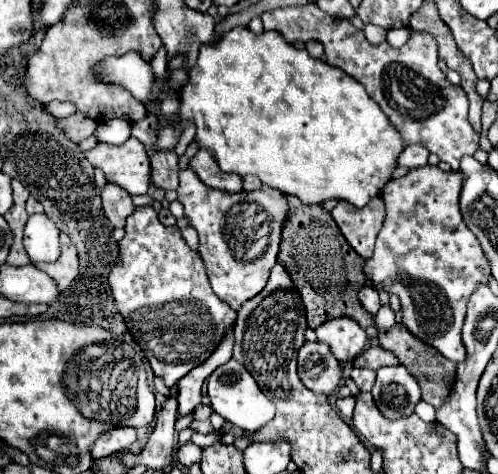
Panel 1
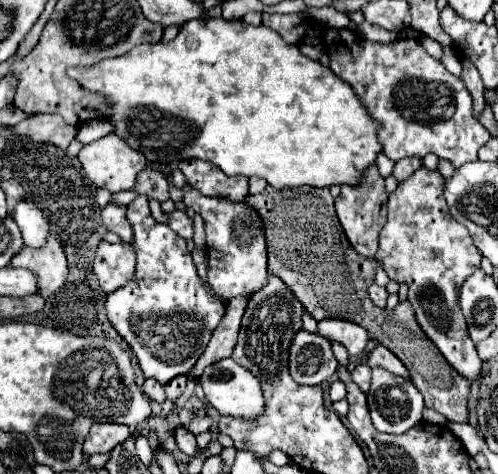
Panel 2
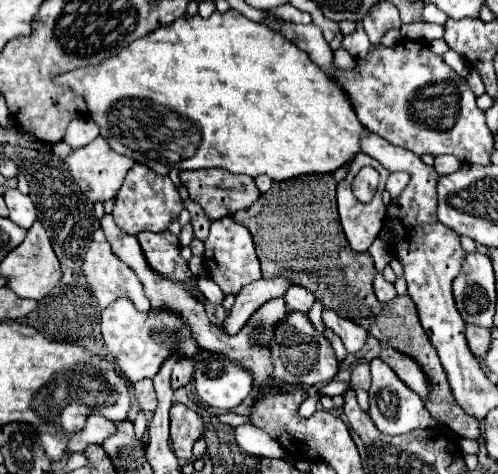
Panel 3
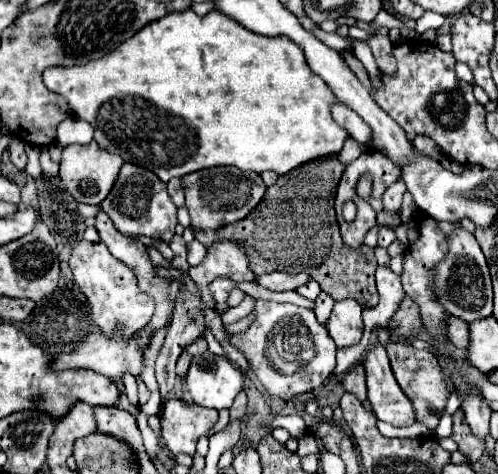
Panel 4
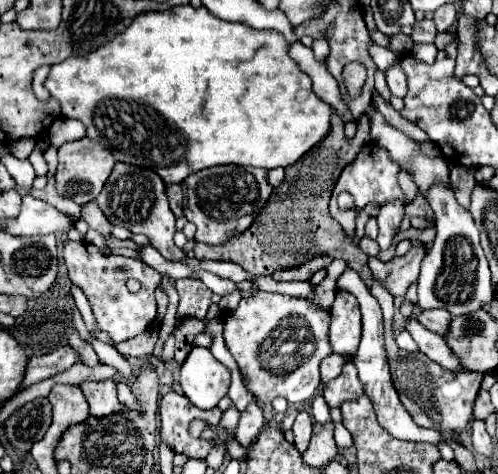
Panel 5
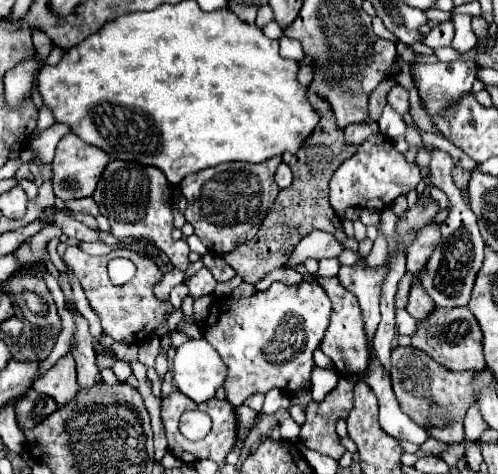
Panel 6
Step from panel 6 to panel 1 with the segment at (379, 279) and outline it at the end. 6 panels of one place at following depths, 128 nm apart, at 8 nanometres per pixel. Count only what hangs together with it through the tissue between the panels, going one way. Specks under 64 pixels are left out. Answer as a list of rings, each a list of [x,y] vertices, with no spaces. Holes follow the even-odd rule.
[[[404,366],[380,368],[372,396],[384,418],[398,420],[414,414],[414,406],[420,402],[420,386]]]

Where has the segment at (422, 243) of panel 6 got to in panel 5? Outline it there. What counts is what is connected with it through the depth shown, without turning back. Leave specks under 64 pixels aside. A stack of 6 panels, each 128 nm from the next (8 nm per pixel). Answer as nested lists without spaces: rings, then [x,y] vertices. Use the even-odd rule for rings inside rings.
[[[412,246],[406,256],[392,258],[390,262],[380,262],[374,256],[368,256],[368,266],[392,296],[404,296],[408,286],[418,280],[418,266],[426,256],[426,246]]]

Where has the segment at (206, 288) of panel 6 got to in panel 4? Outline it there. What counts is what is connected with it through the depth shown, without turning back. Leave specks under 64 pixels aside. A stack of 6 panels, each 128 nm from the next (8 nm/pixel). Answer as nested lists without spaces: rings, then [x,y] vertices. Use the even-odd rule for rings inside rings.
[[[184,286],[176,298],[172,324],[164,340],[164,346],[160,350],[160,356],[156,360],[156,380],[160,384],[162,402],[174,390],[174,384],[176,384],[174,366],[176,366],[180,352],[188,344],[192,344],[196,338],[200,338],[204,328],[206,328],[206,322],[204,322],[202,300]]]

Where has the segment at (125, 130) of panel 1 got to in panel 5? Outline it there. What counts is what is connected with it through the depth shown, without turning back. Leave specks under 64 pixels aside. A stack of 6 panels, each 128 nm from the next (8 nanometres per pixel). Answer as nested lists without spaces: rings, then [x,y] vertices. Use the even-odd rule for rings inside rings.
[[[56,118],[54,124],[48,130],[48,138],[50,138],[50,146],[58,148],[64,142],[72,142],[72,140],[80,140],[86,136],[86,128],[80,120],[72,120],[72,118]]]

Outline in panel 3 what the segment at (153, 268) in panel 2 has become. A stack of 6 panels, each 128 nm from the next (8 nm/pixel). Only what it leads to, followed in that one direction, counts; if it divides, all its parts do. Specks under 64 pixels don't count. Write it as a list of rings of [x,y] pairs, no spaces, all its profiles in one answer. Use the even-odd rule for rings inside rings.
[[[140,232],[138,236],[138,242],[146,254],[146,260],[148,264],[176,280],[176,282],[186,282],[186,278],[190,276],[190,270],[188,270],[188,264],[180,258],[180,242],[176,236],[172,236],[170,232]],[[120,298],[102,312],[102,320],[104,348],[116,362],[120,374],[132,384],[142,378],[152,378],[168,352],[184,352],[184,356],[194,356],[198,352],[198,344],[192,340],[190,328],[176,314],[156,310],[142,314],[128,298]]]

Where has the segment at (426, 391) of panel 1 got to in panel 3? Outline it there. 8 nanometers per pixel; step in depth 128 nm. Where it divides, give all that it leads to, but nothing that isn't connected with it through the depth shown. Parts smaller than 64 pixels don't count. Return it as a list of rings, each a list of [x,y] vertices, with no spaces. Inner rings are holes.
[[[306,174],[284,182],[274,182],[270,192],[260,196],[258,204],[250,206],[244,212],[234,214],[232,220],[250,230],[264,278],[244,286],[236,294],[236,302],[224,322],[226,334],[236,334],[262,304],[270,302],[272,298],[284,296],[284,292],[288,290],[288,286],[292,286],[292,282],[306,286],[316,294],[318,300],[324,302],[324,308],[336,310],[340,316],[364,326],[380,342],[416,358],[420,366],[426,368],[428,380],[432,384],[432,396],[428,396],[426,400],[426,408],[432,414],[432,418],[448,426],[460,438],[478,442],[480,438],[478,420],[472,420],[472,416],[468,416],[456,404],[448,386],[446,372],[438,360],[436,348],[432,348],[418,320],[412,298],[398,296],[388,304],[376,300],[372,280],[378,272],[372,256],[368,252],[354,252],[342,232],[336,210],[334,174]],[[284,276],[290,276],[290,280]]]

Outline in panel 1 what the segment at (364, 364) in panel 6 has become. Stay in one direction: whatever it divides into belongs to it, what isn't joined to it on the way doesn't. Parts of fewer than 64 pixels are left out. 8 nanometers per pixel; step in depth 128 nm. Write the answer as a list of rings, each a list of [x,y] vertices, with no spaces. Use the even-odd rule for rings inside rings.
[[[334,318],[316,328],[318,340],[328,344],[340,362],[354,360],[366,346],[366,332],[352,318]]]

